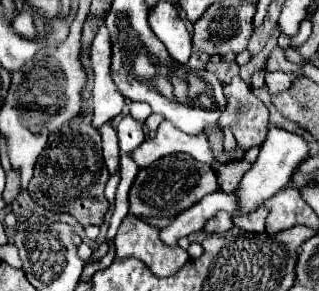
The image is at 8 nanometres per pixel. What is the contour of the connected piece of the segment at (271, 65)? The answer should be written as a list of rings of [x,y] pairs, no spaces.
[[[278,46],[272,50],[272,54],[270,54],[268,62],[266,62],[266,70],[268,70],[268,72],[276,72],[276,70],[292,72],[292,70],[298,70],[298,68],[300,68],[300,66],[296,66],[296,64],[292,64],[292,62],[286,60],[282,48],[278,48]]]

